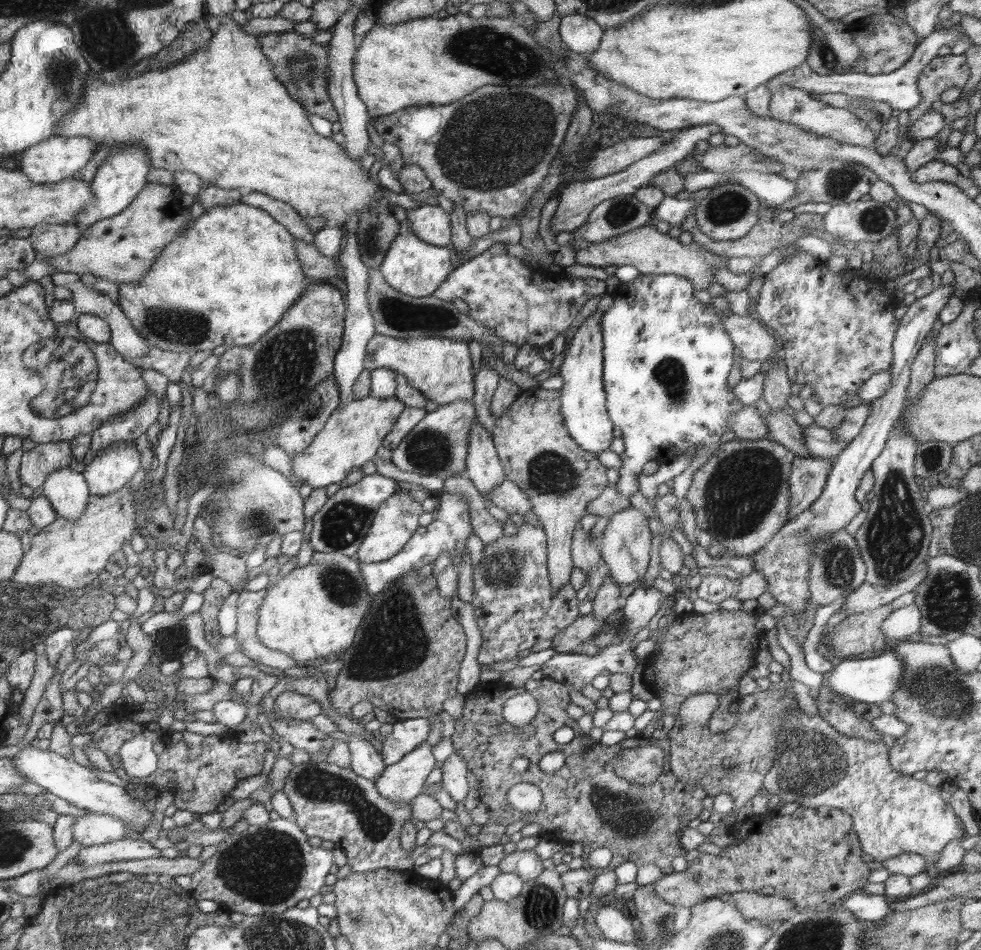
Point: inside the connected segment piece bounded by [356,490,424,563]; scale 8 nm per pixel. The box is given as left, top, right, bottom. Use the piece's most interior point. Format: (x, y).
(396, 520)

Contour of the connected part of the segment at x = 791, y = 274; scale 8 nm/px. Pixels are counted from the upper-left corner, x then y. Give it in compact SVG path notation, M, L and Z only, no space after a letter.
M800 249L765 276L764 285L751 309L778 339L780 358L786 365L790 382L812 386L812 398L823 407L840 406L843 410L856 405L860 388L872 375L891 369L892 340L898 328L894 318L895 292L885 286L889 280L872 280L867 270L846 269L837 274L828 269L827 262Z

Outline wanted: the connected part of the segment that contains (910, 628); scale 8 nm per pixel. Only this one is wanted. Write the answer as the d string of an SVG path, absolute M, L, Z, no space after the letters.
M914 604L892 611L892 614L880 626L880 629L886 635L887 648L917 638L920 618L920 609Z

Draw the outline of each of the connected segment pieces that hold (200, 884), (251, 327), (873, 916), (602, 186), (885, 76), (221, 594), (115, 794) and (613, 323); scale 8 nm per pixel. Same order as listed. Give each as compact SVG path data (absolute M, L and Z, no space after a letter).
M278 817L267 824L250 825L242 834L232 834L217 846L216 853L202 863L202 867L192 873L191 891L197 901L214 900L224 912L242 912L252 916L264 913L277 913L296 907L296 902L316 896L326 884L326 876L334 866L330 850L310 846L306 842L306 833L294 822Z
M209 185L202 193L195 196L196 201L200 200L204 206L205 212L199 217L194 218L191 222L185 224L185 228L179 232L179 235L168 244L163 252L155 260L155 264L147 271L146 275L139 282L128 282L127 284L118 285L118 299L119 307L124 311L124 314L129 317L132 326L138 330L141 336L148 342L150 348L157 347L171 352L184 352L188 354L195 354L199 351L212 351L218 346L226 345L234 346L250 346L259 343L261 339L280 322L280 319L295 306L296 301L300 299L303 292L306 292L308 280L306 274L303 272L303 266L299 262L299 258L295 252L295 238L292 237L290 230L286 225L280 224L267 213L264 209L255 208L254 205L242 204L239 201L243 194L240 189L224 189L218 186Z
M863 889L844 898L842 907L850 909L859 920L870 922L880 922L884 916L893 911L884 895L867 894Z
M706 124L704 126L694 126L692 128L682 129L672 140L664 143L660 150L655 151L650 156L641 158L626 167L622 172L610 174L604 178L574 179L570 185L566 185L558 196L560 204L550 220L550 230L552 234L559 235L561 232L571 232L572 230L582 227L588 221L589 215L595 210L595 206L609 200L610 197L618 195L634 195L640 188L648 184L648 181L656 174L676 168L683 160L688 160L696 152L696 144L700 140L709 140L712 134L722 132L720 126L716 124Z
M953 26L948 29L948 32L934 31L924 37L924 42L920 41L920 52L916 52L916 55L912 55L911 60L908 63L903 64L902 67L897 68L890 73L880 73L877 75L869 75L859 72L850 71L850 73L834 73L831 75L821 75L814 72L807 62L800 64L800 67L796 67L795 70L784 72L784 76L778 76L776 80L769 80L766 85L770 89L770 94L778 91L782 85L790 85L798 89L804 89L806 92L815 92L817 94L845 94L849 97L859 97L860 99L867 100L880 100L880 102L886 102L891 105L892 108L896 108L899 111L913 110L923 102L923 95L918 87L919 74L923 68L928 65L929 61L932 61L935 57L938 57L938 49L942 46L953 47L956 44L956 40L962 36L964 30L958 26Z
M213 576L210 586L202 592L204 600L199 612L204 621L204 637L211 646L218 646L218 641L223 637L218 628L217 616L230 592L232 592L232 588L228 581L216 576Z
M26 744L24 749L13 757L13 760L18 773L26 780L42 786L46 791L67 800L78 808L113 816L122 820L125 825L128 821L132 821L132 825L145 825L146 828L154 816L145 806L146 801L132 798L126 794L122 786L98 780L86 766L70 762L70 759L66 760L51 750L39 750L32 744Z
M639 275L632 282L621 282L606 292L612 296L614 305L602 314L603 384L607 392L607 412L623 434L625 450L620 455L622 466L619 466L620 477L616 483L621 496L630 498L638 490L638 475L648 461L657 460L661 465L678 456L692 457L692 464L673 478L673 494L682 501L679 528L694 546L693 557L699 568L713 566L714 557L696 541L697 518L690 511L687 495L696 471L722 444L720 436L728 430L728 416L746 404L726 386L728 372L734 364L735 344L732 344L731 334L712 304L702 303L693 292L690 280L674 275Z

